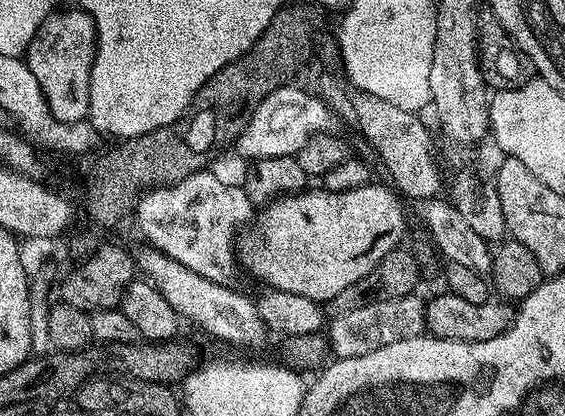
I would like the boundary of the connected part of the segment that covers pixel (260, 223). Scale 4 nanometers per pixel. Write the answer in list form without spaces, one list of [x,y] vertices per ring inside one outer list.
[[[378,181],[348,191],[311,190],[283,195],[266,204],[260,210],[263,212],[254,216],[249,229],[238,236],[237,258],[245,271],[251,271],[253,278],[264,283],[264,288],[301,293],[301,297],[309,297],[314,303],[323,305],[337,297],[337,293],[349,289],[349,285],[361,281],[361,277],[373,273],[379,262],[402,244],[399,242],[407,227],[407,215],[403,212],[404,200],[390,186],[382,187]]]

